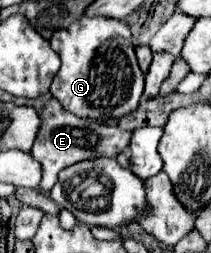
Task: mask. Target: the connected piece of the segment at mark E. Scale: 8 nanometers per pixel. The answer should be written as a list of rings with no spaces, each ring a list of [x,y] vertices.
[[[49,92],[39,96],[39,98],[25,100],[23,104],[33,106],[37,110],[37,114],[41,116],[41,126],[39,126],[35,144],[31,148],[31,156],[43,168],[43,178],[41,178],[39,188],[45,194],[53,188],[53,184],[57,182],[57,174],[63,168],[67,168],[71,164],[77,164],[81,160],[99,158],[99,156],[115,158],[131,142],[131,132],[125,132],[117,126],[105,126],[105,124],[99,124],[99,122],[93,122],[93,120],[81,120],[81,118],[73,116],[71,112],[65,112],[65,108],[61,108],[61,104],[57,104],[57,100],[53,100],[53,96]]]

